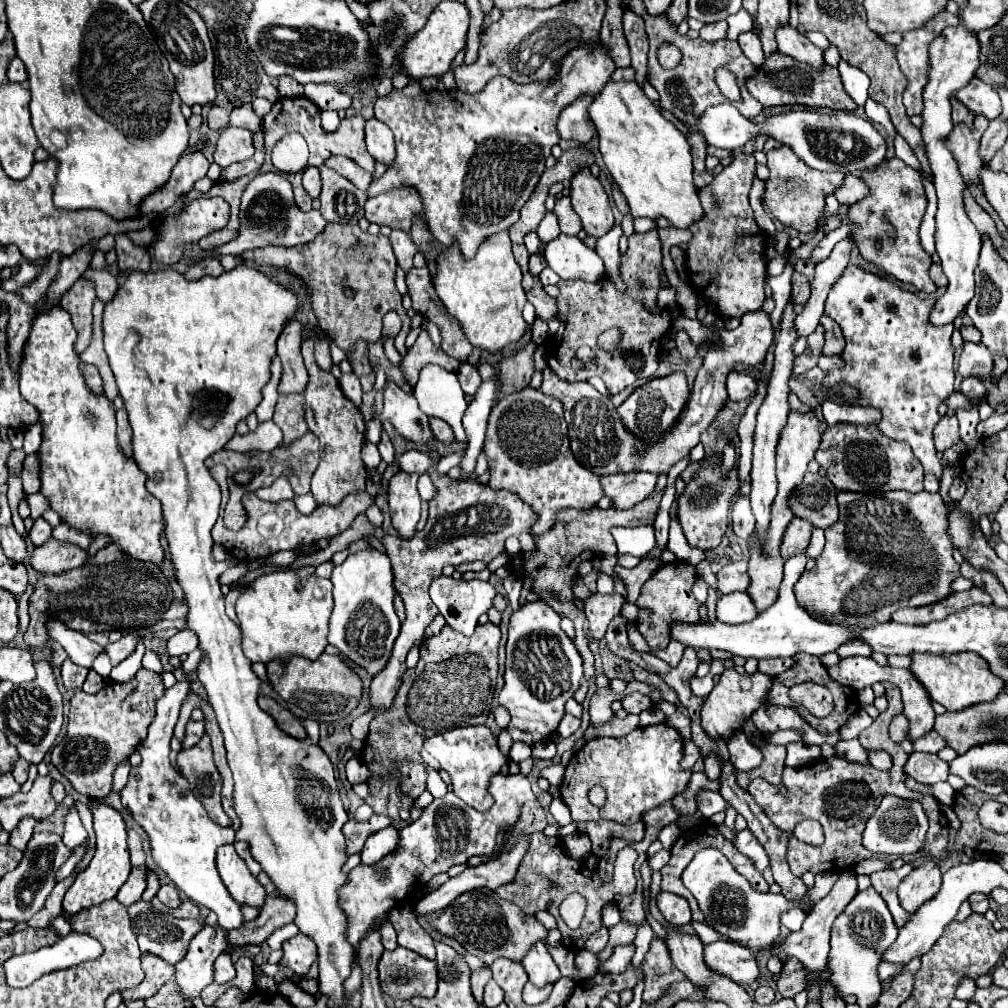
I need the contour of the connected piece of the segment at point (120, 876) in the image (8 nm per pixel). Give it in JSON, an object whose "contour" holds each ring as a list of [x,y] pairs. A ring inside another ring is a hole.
{"contour":[[[92,800],[90,804],[92,820],[94,820],[94,834],[96,834],[96,852],[90,860],[88,868],[76,878],[72,888],[66,892],[62,908],[66,912],[78,912],[82,908],[90,908],[96,904],[102,904],[104,900],[110,900],[118,894],[118,890],[126,884],[132,864],[130,864],[130,852],[128,852],[128,836],[126,836],[126,822],[122,814],[112,808],[110,804],[102,800]]]}

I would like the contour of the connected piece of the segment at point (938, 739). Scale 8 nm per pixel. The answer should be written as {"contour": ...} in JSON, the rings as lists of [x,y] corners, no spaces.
{"contour":[[[932,730],[926,736],[922,736],[922,740],[918,740],[918,744],[914,744],[914,752],[930,752],[930,754],[936,754],[944,746],[946,746],[946,742],[942,740],[942,736],[938,736]]]}

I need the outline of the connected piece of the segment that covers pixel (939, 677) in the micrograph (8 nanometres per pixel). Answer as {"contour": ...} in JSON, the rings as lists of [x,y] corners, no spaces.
{"contour":[[[958,652],[958,654],[910,654],[912,664],[910,672],[914,678],[926,688],[930,698],[938,704],[942,704],[946,710],[962,710],[966,706],[978,704],[978,702],[990,702],[998,692],[1004,688],[1000,680],[992,672],[988,672],[986,660],[982,660],[974,652]]]}

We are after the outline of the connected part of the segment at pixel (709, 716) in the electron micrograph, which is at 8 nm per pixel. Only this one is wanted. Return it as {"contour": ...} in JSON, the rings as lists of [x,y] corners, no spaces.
{"contour":[[[726,668],[724,674],[720,676],[718,684],[714,686],[714,690],[708,694],[704,706],[702,706],[702,728],[706,732],[706,736],[710,740],[724,740],[728,742],[732,738],[732,734],[740,732],[744,722],[752,716],[754,710],[758,710],[758,704],[764,702],[766,692],[770,690],[772,684],[772,676],[766,676],[762,672],[754,672],[754,674],[742,674],[734,668]]]}

